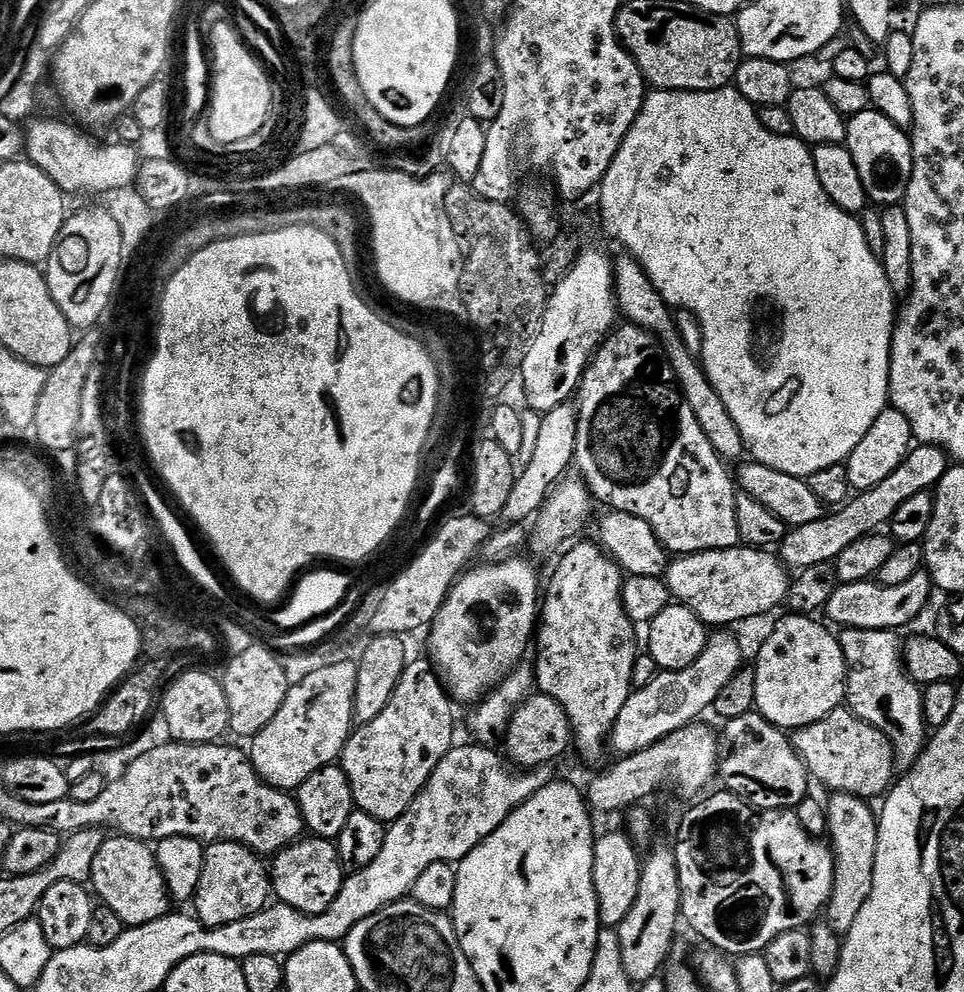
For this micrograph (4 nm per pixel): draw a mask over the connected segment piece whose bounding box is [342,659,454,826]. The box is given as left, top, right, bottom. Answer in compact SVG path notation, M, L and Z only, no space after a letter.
M413 659L406 665L386 710L382 710L382 714L378 714L374 722L359 725L348 737L344 747L342 767L346 778L350 778L353 805L359 811L378 818L386 826L402 818L402 814L406 814L410 802L418 798L430 774L434 774L438 762L442 762L444 755L454 746L454 740L452 740L453 701L444 691L444 685L441 684L435 667L427 659L424 660Z

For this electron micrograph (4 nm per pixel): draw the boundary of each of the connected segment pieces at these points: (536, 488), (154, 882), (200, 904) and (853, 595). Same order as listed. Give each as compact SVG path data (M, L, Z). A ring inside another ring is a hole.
M569 402L562 406L554 406L554 410L543 413L540 425L537 426L536 432L534 428L534 439L530 444L530 451L527 453L528 465L523 465L522 471L516 477L516 485L514 490L510 490L510 502L506 502L502 513L502 520L505 525L508 526L520 526L525 522L523 520L531 521L533 517L539 513L543 508L545 502L548 501L548 497L551 496L553 488L565 479L566 473L564 472L569 467L573 467L576 459L576 447L578 446L578 414L580 413L579 407L575 403Z
M119 834L105 839L92 863L91 887L102 899L103 907L114 910L124 925L137 928L169 915L170 893L162 870L156 861L156 853L145 841L133 840Z
M218 840L205 847L202 882L198 882L194 897L194 915L207 928L226 926L230 922L238 922L258 914L269 907L272 895L269 869L251 848L247 848L245 844L235 844L232 840Z
M924 570L914 574L900 587L886 587L874 580L840 584L830 596L824 614L833 625L838 624L837 627L840 628L901 630L925 610L932 592L934 593L932 578Z

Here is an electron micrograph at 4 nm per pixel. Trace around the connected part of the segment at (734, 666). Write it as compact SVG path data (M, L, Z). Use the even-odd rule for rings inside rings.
M713 631L702 654L698 654L698 658L693 664L686 666L686 670L657 671L650 683L632 691L626 706L622 706L622 714L618 714L618 722L612 727L610 748L617 752L617 757L633 756L636 752L654 746L659 740L682 730L687 724L697 723L703 717L700 715L715 705L726 682L730 682L730 678L734 678L734 674L738 674L745 663L739 638L728 632L731 631Z

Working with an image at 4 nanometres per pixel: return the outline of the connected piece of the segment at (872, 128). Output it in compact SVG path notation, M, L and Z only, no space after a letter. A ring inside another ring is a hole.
M869 110L848 120L846 147L850 150L850 158L854 158L854 166L858 166L858 175L862 177L862 186L866 186L869 201L876 206L899 205L910 186L912 173L909 133L894 126L894 122L880 112Z

